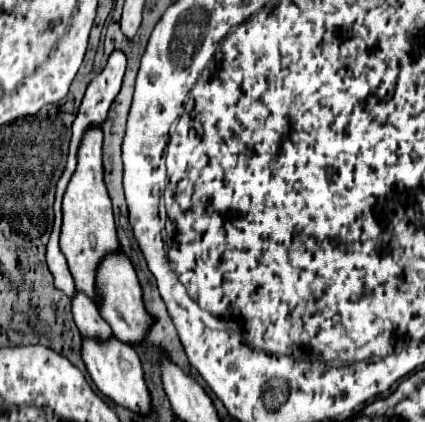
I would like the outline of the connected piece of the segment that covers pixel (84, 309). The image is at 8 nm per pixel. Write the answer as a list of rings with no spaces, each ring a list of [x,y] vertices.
[[[80,291],[72,299],[72,313],[74,313],[74,321],[84,337],[90,337],[96,341],[106,341],[112,337],[110,325],[100,317],[98,307],[92,303],[92,299],[88,299]]]

